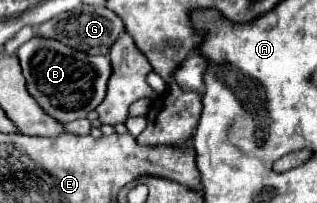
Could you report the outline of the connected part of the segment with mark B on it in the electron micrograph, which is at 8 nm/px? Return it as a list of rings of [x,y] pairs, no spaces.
[[[38,37],[26,41],[16,55],[26,77],[28,93],[38,101],[38,105],[42,105],[48,115],[60,123],[86,117],[106,97],[106,85],[112,75],[112,63],[108,55],[86,55],[58,41]]]

